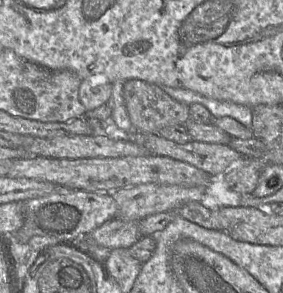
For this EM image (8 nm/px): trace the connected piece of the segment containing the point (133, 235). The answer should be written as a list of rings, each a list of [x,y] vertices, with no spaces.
[[[114,218],[89,233],[88,237],[95,243],[110,248],[130,248],[141,239],[137,221]]]

